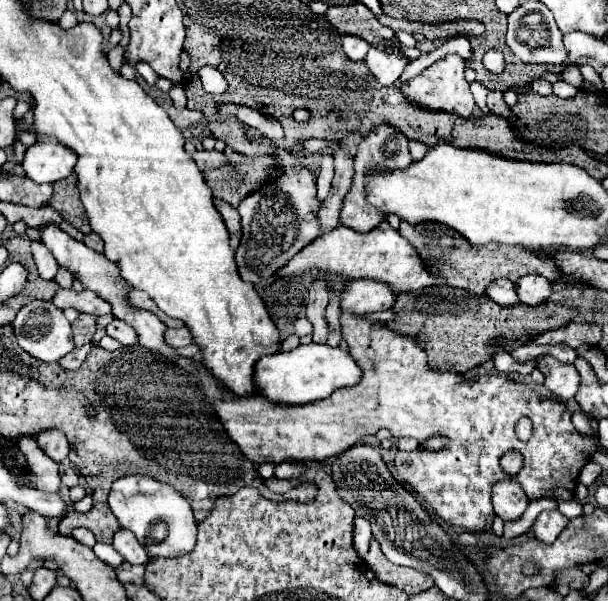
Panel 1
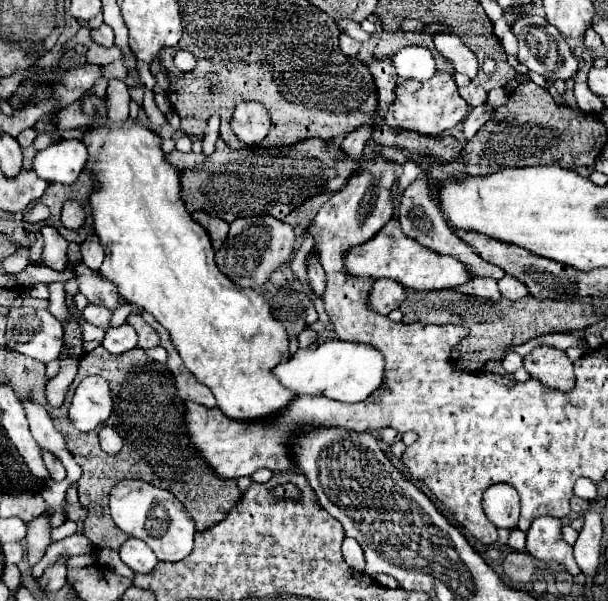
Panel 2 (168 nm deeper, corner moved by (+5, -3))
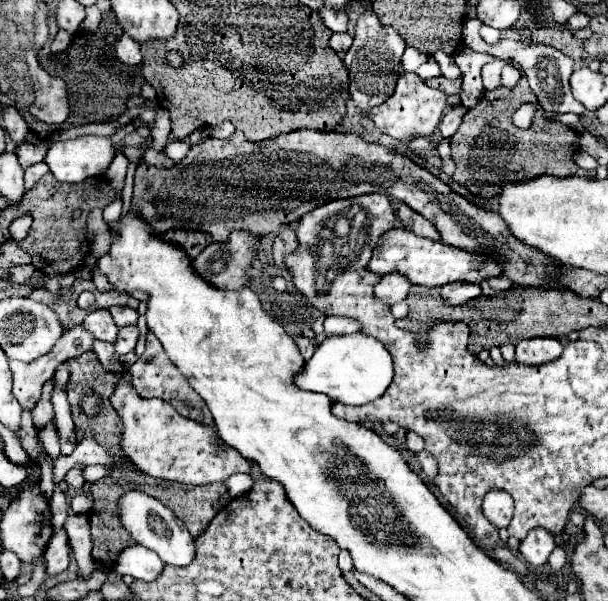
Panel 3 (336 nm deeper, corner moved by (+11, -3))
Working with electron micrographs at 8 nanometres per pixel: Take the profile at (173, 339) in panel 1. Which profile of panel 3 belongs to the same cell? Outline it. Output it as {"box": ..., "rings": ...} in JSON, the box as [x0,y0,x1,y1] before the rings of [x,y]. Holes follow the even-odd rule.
{"box":[111,306,137,328],"rings":[[[113,306],[111,308],[111,316],[115,320],[115,324],[121,328],[121,326],[133,326],[137,324],[137,310],[129,308],[129,306]]]}

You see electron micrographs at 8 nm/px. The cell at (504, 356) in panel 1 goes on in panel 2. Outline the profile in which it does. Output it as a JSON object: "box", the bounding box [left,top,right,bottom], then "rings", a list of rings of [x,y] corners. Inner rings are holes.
{"box":[503,352,523,372],"rings":[[[509,352],[505,358],[503,358],[503,368],[505,368],[505,372],[513,372],[513,370],[517,370],[517,368],[521,368],[523,366],[523,358],[519,356],[519,354],[515,354],[515,352]]]}

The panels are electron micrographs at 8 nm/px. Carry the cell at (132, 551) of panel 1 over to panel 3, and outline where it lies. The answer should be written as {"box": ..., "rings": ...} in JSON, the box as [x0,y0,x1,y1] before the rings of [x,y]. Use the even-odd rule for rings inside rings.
{"box":[113,546,165,582],"rings":[[[129,546],[123,552],[119,552],[119,556],[113,562],[113,572],[117,572],[119,576],[133,576],[135,580],[143,580],[143,582],[153,582],[161,570],[163,570],[165,562],[149,548],[145,546]]]}

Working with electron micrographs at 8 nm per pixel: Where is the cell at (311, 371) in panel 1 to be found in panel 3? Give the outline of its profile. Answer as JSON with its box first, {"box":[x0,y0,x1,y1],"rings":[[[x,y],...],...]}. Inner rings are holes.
{"box":[293,332,393,406],"rings":[[[363,332],[345,336],[327,336],[315,350],[315,354],[305,362],[303,370],[293,376],[295,386],[311,392],[327,394],[331,400],[341,404],[361,406],[377,400],[385,388],[391,384],[393,364],[391,354],[385,346]]]}

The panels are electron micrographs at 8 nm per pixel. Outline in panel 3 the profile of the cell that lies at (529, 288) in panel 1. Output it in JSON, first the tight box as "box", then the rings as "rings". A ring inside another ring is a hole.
{"box":[481,276,513,296],"rings":[[[495,276],[495,278],[487,278],[485,282],[481,282],[481,286],[483,286],[485,296],[493,296],[493,294],[499,294],[503,290],[509,290],[513,286],[513,282],[505,276]]]}

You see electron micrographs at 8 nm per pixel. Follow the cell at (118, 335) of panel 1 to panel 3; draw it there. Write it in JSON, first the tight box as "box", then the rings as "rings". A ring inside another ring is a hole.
{"box":[113,326,139,356],"rings":[[[133,326],[133,328],[119,328],[117,340],[113,342],[115,352],[117,352],[119,356],[131,352],[131,350],[135,348],[135,344],[137,344],[137,336],[139,336],[139,328],[137,328],[137,326]]]}

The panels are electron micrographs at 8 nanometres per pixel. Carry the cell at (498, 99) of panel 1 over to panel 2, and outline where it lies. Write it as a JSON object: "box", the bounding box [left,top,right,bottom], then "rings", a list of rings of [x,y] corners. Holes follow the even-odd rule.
{"box":[459,82,487,106],"rings":[[[469,82],[467,86],[459,86],[459,96],[463,96],[463,100],[471,106],[481,106],[487,102],[487,92],[473,82]]]}

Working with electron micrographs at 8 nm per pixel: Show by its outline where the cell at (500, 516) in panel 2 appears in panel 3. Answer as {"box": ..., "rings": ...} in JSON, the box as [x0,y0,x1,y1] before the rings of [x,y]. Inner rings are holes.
{"box":[483,490,513,528],"rings":[[[489,490],[483,498],[483,514],[497,528],[507,528],[513,518],[513,498],[505,490]]]}

